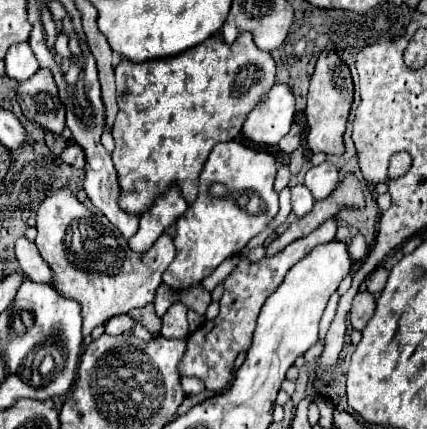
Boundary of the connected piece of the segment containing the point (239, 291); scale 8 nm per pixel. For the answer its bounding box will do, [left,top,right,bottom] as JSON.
[180,217,338,391]

